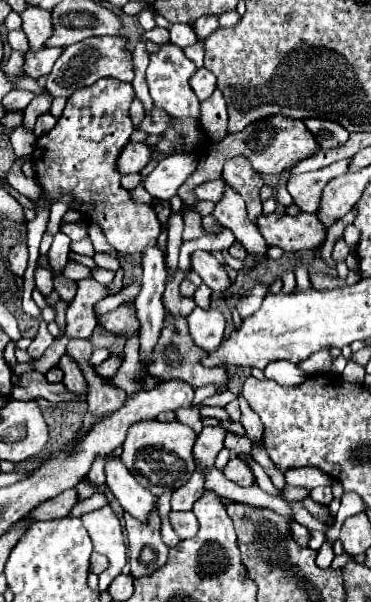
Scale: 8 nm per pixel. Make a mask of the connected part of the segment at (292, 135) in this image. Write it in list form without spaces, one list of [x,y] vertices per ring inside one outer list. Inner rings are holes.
[[[267,117],[263,121],[257,121],[255,125],[249,125],[247,129],[243,129],[241,133],[233,133],[233,135],[227,135],[223,141],[219,143],[213,143],[213,151],[205,151],[199,159],[199,165],[197,165],[197,171],[187,177],[187,181],[179,187],[179,197],[183,201],[183,205],[187,207],[183,211],[183,223],[185,223],[185,229],[183,229],[183,241],[189,241],[189,239],[197,239],[203,235],[203,229],[201,229],[201,215],[195,213],[195,205],[199,203],[199,199],[193,195],[193,189],[199,185],[199,183],[205,183],[205,181],[211,181],[215,177],[219,177],[221,169],[223,169],[223,161],[231,159],[231,157],[237,157],[237,155],[243,155],[251,161],[253,169],[257,173],[265,173],[265,175],[277,175],[289,167],[293,167],[295,163],[315,155],[315,151],[319,149],[315,137],[309,133],[309,129],[303,125],[303,121],[299,119],[291,119],[291,117]]]

